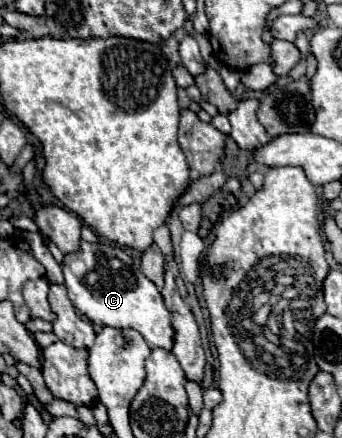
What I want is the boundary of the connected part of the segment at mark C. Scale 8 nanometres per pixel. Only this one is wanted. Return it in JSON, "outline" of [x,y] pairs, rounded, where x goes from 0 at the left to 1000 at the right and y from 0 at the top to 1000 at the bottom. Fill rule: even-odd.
{"outline":[[[231,550],[225,573],[190,578],[178,614],[208,692],[266,737],[295,747],[325,742],[354,751],[395,751],[442,792],[471,792],[488,801],[506,792],[500,719],[477,696],[465,660],[406,614],[389,610],[383,587],[354,564],[325,564],[325,555],[301,550]]]}

